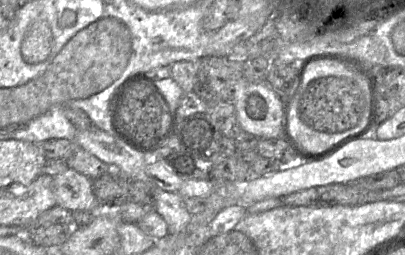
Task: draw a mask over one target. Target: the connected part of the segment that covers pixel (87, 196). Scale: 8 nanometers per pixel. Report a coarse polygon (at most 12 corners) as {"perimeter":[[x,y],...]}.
{"perimeter":[[73,169],[53,176],[57,205],[99,211],[92,179]]}

